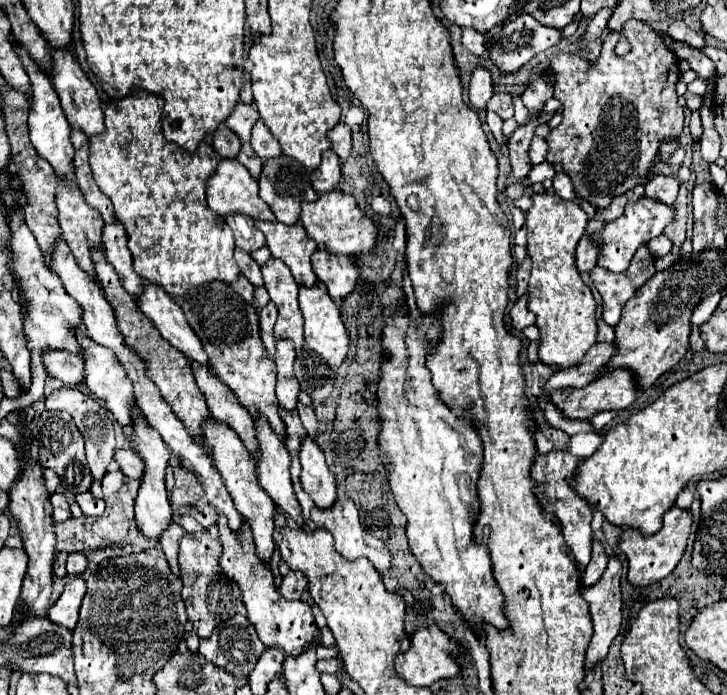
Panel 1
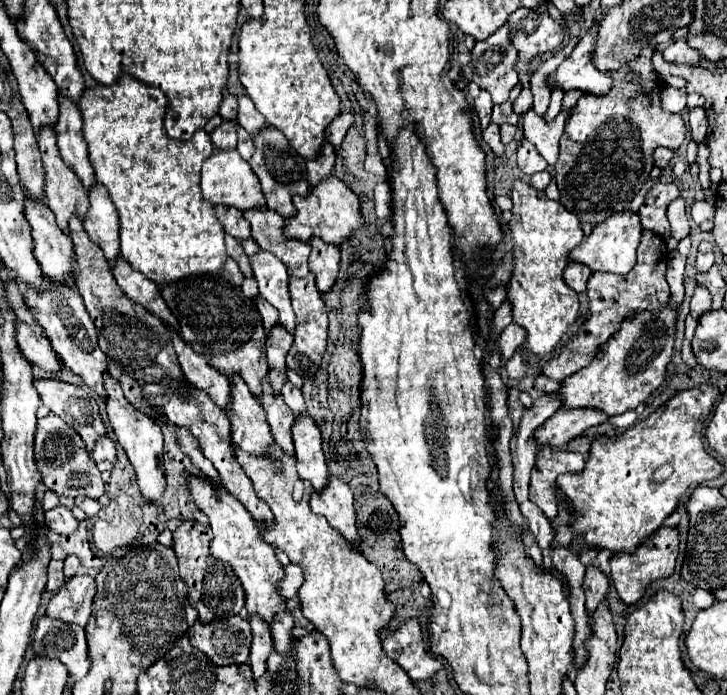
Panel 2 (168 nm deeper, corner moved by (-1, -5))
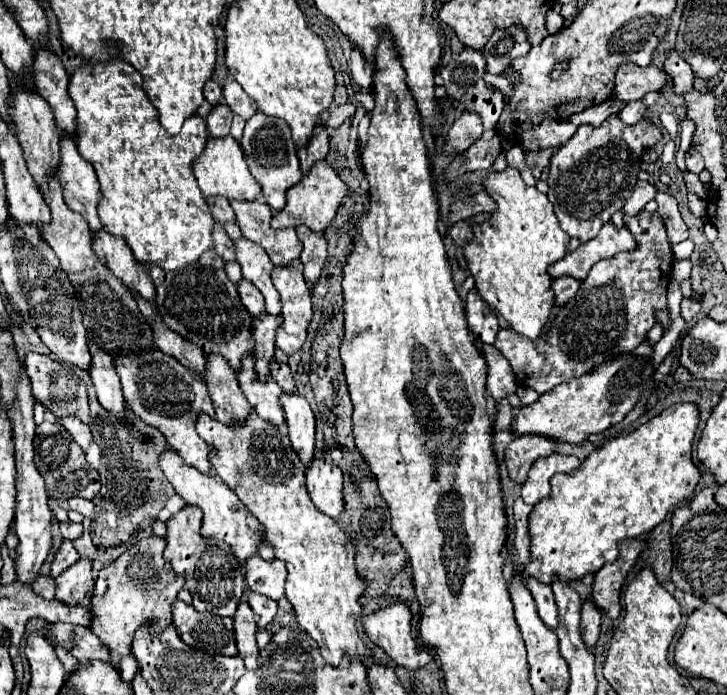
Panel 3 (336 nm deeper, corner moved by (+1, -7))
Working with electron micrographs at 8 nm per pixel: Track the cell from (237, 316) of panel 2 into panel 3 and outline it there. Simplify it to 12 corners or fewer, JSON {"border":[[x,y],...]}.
{"border":[[152,267],[164,323],[234,371],[254,317],[226,273]]}

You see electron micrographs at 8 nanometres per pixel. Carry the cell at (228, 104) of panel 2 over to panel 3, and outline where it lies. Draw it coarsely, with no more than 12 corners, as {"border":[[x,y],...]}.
{"border":[[208,81],[204,97],[210,105],[224,101],[222,87],[216,81]]}

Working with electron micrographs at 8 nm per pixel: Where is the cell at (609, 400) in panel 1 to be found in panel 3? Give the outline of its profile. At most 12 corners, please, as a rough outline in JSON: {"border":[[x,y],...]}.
{"border":[[516,437],[506,449],[510,477],[524,483],[532,463],[552,455],[556,439]]}

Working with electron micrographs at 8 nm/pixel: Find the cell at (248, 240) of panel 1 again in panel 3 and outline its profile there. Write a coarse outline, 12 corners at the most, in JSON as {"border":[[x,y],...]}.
{"border":[[212,197],[208,207],[220,225],[236,221],[228,199]]}

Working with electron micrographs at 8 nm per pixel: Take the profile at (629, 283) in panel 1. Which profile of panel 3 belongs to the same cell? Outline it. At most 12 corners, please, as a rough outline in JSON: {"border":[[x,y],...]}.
{"border":[[660,215],[596,263],[550,323],[550,357],[512,329],[494,347],[546,393],[634,351],[666,307]]}

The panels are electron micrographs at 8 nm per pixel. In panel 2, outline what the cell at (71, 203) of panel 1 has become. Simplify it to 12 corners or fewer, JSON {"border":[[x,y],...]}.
{"border":[[40,129],[44,193],[60,229],[84,217],[88,193],[64,163],[54,129]]}

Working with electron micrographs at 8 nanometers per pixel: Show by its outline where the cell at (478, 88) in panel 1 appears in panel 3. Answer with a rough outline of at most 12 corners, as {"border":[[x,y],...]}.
{"border":[[474,111],[462,113],[448,133],[446,153],[466,151],[484,131]]}

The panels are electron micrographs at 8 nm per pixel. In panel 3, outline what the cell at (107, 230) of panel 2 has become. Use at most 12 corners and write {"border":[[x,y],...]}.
{"border":[[62,137],[58,171],[66,205],[102,231],[96,171]]}

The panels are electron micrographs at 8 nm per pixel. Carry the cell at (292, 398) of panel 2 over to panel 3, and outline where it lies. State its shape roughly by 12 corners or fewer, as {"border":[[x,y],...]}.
{"border":[[272,361],[272,379],[284,393],[296,393],[288,365]]}

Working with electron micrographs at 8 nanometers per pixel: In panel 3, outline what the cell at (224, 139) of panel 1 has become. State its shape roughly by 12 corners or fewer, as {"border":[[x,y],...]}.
{"border":[[216,105],[206,119],[210,137],[230,133],[232,109]]}

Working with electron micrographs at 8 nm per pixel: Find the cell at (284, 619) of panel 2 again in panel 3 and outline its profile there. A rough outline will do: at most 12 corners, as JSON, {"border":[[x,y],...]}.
{"border":[[246,591],[258,627],[268,627],[278,603]]}

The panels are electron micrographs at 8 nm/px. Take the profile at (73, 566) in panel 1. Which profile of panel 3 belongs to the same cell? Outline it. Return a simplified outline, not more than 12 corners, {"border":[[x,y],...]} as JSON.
{"border":[[64,541],[50,575],[58,577],[72,567],[80,555],[70,541]]}

